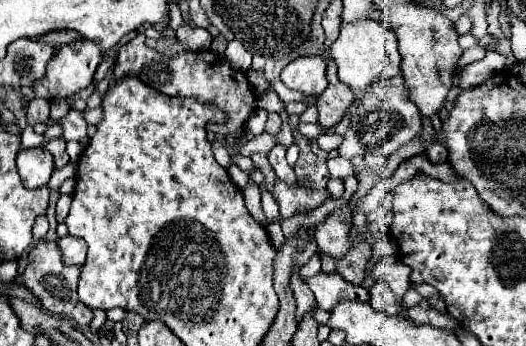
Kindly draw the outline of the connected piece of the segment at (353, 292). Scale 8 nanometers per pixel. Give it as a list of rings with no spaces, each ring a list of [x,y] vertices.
[[[318,273],[314,277],[310,277],[308,287],[314,291],[316,297],[316,305],[324,311],[330,311],[336,303],[340,303],[342,299],[356,299],[356,301],[368,301],[368,291],[364,287],[356,287],[350,285],[348,281],[342,279],[340,273]]]

